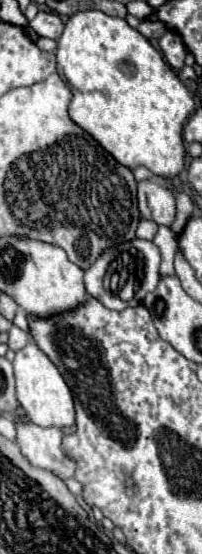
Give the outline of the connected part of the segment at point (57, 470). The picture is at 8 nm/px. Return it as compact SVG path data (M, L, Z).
M24 422L16 426L18 444L28 462L36 468L48 470L62 480L74 478L76 462L64 454L62 448L62 430L60 428L40 428L32 422Z

